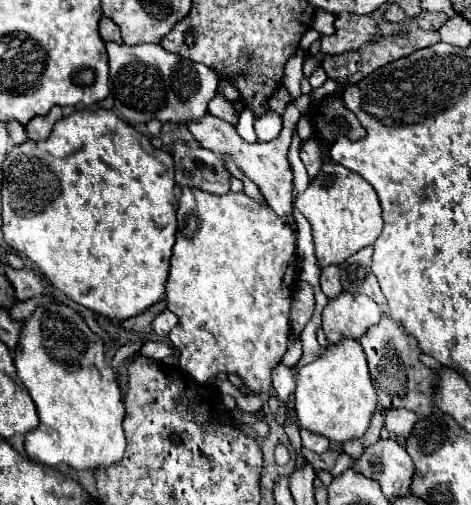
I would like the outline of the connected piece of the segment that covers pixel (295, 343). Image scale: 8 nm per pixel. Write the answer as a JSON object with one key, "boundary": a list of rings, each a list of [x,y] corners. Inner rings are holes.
{"boundary":[[[292,336],[292,344],[288,346],[288,352],[284,356],[284,366],[294,366],[298,360],[302,358],[302,344],[300,344],[300,338]]]}

